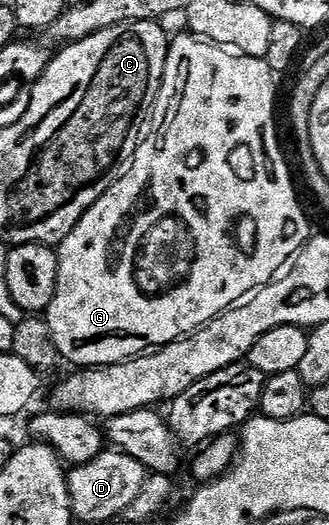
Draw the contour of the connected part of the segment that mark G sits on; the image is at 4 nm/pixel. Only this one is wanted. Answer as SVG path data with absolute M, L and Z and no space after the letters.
M191 32L183 33L169 41L166 68L160 81L160 90L156 94L160 98L160 106L155 106L156 126L152 126L152 138L144 142L144 150L140 150L136 166L111 193L106 192L97 197L96 203L84 213L79 224L64 237L58 247L60 275L56 295L46 311L46 321L61 359L65 363L73 362L76 368L125 362L128 358L145 353L149 348L159 348L185 334L193 334L211 318L217 318L230 304L234 304L238 296L269 281L281 269L280 258L284 264L291 263L310 237L308 218L300 207L300 198L296 195L288 162L276 139L276 86L272 83L272 69L262 58L246 58L214 42L206 42Z

